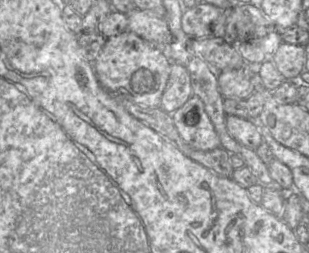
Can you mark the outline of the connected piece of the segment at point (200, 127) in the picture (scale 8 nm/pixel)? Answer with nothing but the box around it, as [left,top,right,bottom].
[172,94,221,151]

